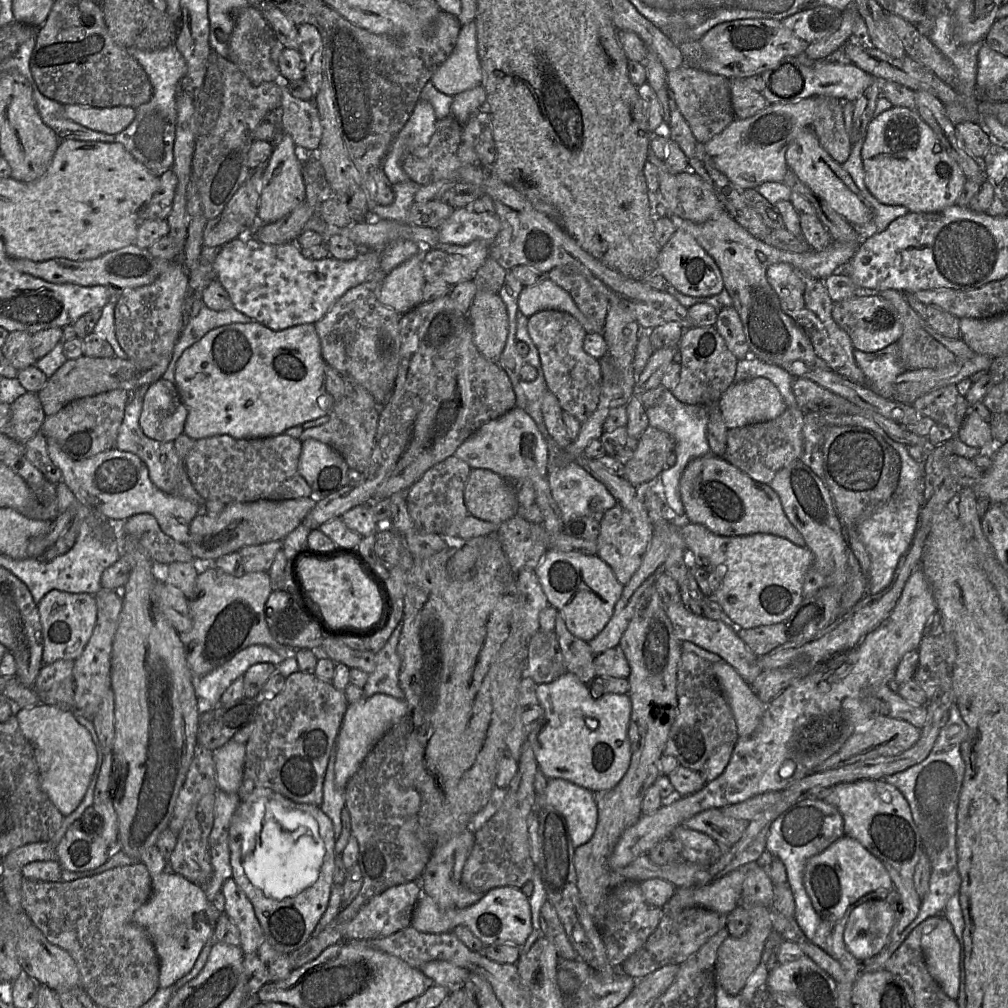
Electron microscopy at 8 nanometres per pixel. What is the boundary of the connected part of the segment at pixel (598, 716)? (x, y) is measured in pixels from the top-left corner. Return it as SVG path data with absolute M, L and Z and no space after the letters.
M566 671L556 680L538 684L536 696L543 709L541 722L528 735L538 769L550 778L562 778L590 791L613 788L627 771L631 747L627 735L631 701L627 694L591 696L585 684Z

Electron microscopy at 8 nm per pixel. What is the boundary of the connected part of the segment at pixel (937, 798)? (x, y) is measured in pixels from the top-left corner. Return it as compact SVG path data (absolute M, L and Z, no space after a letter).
M954 703L949 709L948 720L941 728L938 738L927 757L901 772L883 778L885 782L895 786L909 803L913 820L920 833L923 853L928 857L931 864L931 876L928 892L922 899L916 918L895 941L889 943L877 955L868 959L865 972L883 969L885 962L908 934L930 916L942 913L943 917L951 923L959 945L963 941L964 920L958 897L961 877L958 868L954 868L953 849L955 816L957 818L959 794L965 772L965 763L961 756L960 747L967 734L968 727L957 704Z

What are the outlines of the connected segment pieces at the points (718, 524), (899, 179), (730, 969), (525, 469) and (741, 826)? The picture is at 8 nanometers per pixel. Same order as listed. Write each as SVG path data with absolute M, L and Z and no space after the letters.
M708 454L692 460L680 479L680 498L687 520L720 536L766 533L781 536L798 546L806 546L798 529L784 512L778 494L769 484L752 479L723 457Z
M891 107L872 118L861 149L865 185L886 205L901 205L909 212L933 213L956 204L967 180L932 129L916 111Z
M743 905L750 917L747 932L739 938L728 936L719 946L714 966L716 984L728 994L737 995L759 965L765 943L772 932L770 907L762 905Z
M514 407L483 424L456 449L454 456L466 462L471 469L488 469L512 482L530 481L535 490L535 503L543 513L545 530L551 536L563 532L565 524L548 482L547 443L533 419L523 409Z
M712 808L693 815L683 825L707 834L723 848L730 848L742 838L748 822L731 818L720 809Z

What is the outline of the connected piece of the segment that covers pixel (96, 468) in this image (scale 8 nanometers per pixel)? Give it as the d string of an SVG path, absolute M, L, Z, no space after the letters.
M46 438L46 441L50 459L62 472L62 481L72 491L77 500L88 506L93 513L98 513L114 523L123 523L133 515L148 513L155 517L161 530L166 535L177 542L188 543L190 523L202 511L202 507L179 495L168 494L158 489L149 478L147 466L137 455L114 447L88 459L73 460L63 452L53 439Z

